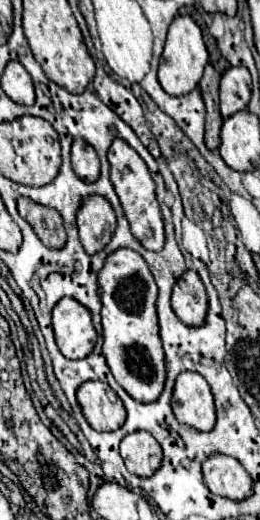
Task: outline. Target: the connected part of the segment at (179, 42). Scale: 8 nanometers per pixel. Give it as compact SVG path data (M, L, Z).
M175 17L175 21L169 27L167 33L167 41L165 41L165 49L159 61L159 83L165 89L165 93L173 95L173 97L181 97L185 93L191 93L197 85L199 79L203 77L203 69L209 61L205 43L203 43L203 35L201 29L195 25L195 21L191 17Z

